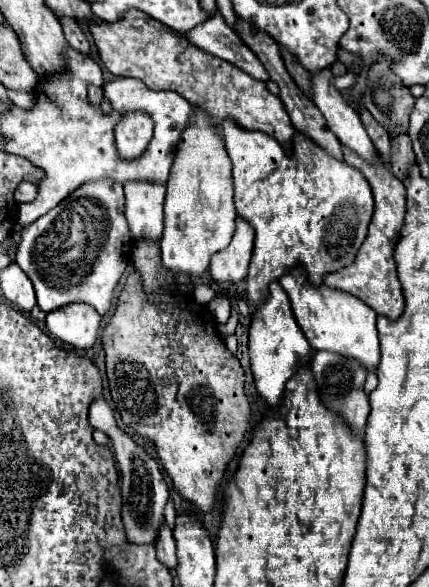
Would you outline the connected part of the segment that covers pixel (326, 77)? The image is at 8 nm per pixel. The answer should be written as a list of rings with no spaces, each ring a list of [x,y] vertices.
[[[329,67],[311,75],[311,83],[313,83],[311,91],[315,91],[315,95],[311,97],[313,103],[325,115],[329,129],[337,135],[337,139],[343,145],[353,149],[363,159],[373,159],[375,147],[359,119],[359,113],[353,109],[351,103],[347,103],[343,93],[331,81],[333,81],[333,73]]]

